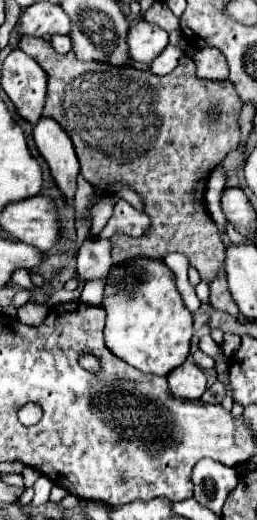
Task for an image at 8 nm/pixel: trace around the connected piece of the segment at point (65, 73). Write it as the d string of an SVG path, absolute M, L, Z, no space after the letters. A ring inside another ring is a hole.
M23 35L19 39L19 49L31 55L49 75L49 89L47 89L47 103L43 109L43 117L55 119L63 131L71 137L79 163L81 175L99 189L119 189L127 185L133 189L141 201L143 211L151 217L149 231L137 239L131 235L113 235L109 241L113 245L111 257L113 263L123 263L131 257L155 257L161 259L171 251L183 253L189 259L189 265L195 267L203 281L211 283L221 271L225 271L225 245L217 231L217 225L205 211L203 195L209 181L211 171L215 165L233 149L237 149L241 139L241 97L229 79L225 81L211 81L211 79L197 79L193 61L189 57L181 57L177 67L169 75L155 75L155 107L149 103L141 103L147 95L143 87L147 79L143 79L143 71L133 67L113 67L111 63L85 63L73 55L73 51L59 55L49 41L43 37ZM209 107L221 107L221 119L217 123L209 123Z

